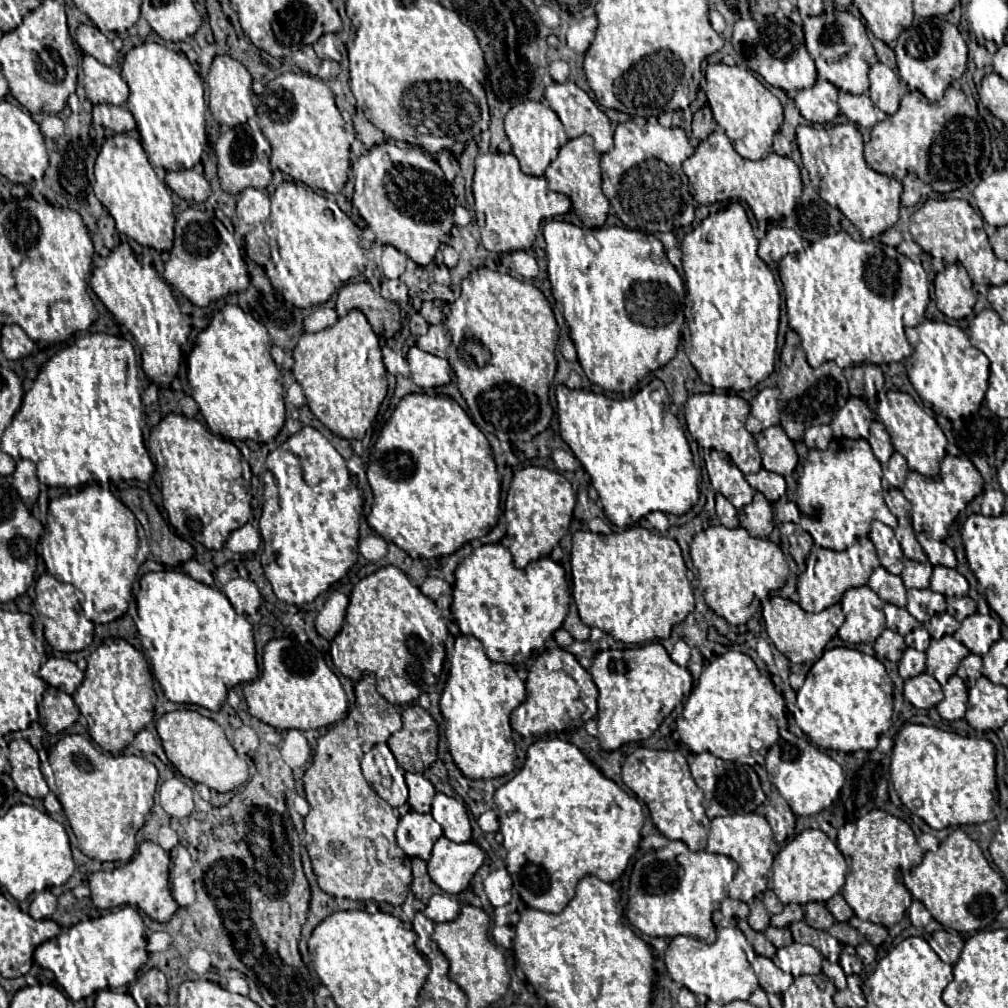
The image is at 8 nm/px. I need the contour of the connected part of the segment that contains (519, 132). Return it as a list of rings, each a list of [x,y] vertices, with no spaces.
[[[522,102],[510,108],[504,118],[506,122],[506,136],[512,142],[512,154],[518,158],[520,168],[524,174],[530,176],[544,176],[548,164],[557,157],[562,146],[568,142],[560,118],[546,102]]]

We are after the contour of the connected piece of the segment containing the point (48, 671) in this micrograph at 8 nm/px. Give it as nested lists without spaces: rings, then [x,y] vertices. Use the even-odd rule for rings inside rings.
[[[48,658],[48,662],[42,664],[38,676],[66,694],[74,694],[74,690],[84,680],[82,670],[68,658]]]

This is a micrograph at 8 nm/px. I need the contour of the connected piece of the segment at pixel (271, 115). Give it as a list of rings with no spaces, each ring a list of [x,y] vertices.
[[[294,72],[280,74],[258,96],[256,114],[260,130],[272,146],[271,170],[290,174],[312,190],[324,190],[328,194],[338,194],[344,188],[350,170],[350,142],[342,114],[334,104],[334,94],[320,78]]]

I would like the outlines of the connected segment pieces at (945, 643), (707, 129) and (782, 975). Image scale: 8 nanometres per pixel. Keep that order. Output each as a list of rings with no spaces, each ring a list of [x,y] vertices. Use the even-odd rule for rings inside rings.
[[[954,636],[932,640],[926,650],[926,672],[940,684],[946,684],[946,680],[956,672],[960,660],[968,654],[968,648]]]
[[[708,106],[700,108],[700,110],[694,114],[694,122],[692,122],[692,134],[694,134],[694,138],[704,140],[704,138],[708,138],[716,128],[718,128],[718,124],[716,124],[716,120],[714,120],[714,116],[712,116],[712,112],[710,112]]]
[[[756,956],[752,962],[752,970],[756,972],[760,986],[768,994],[784,994],[788,986],[794,982],[794,978],[786,972],[782,972],[770,958],[766,956]]]

